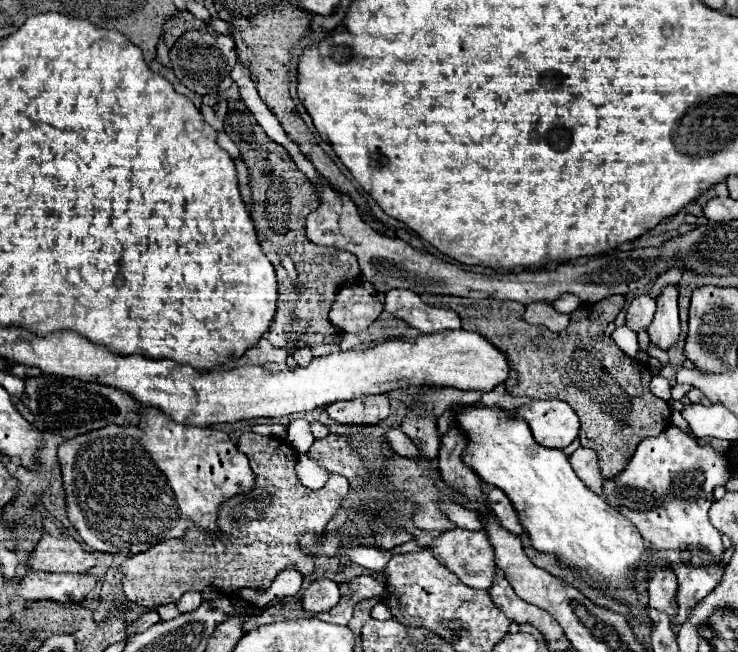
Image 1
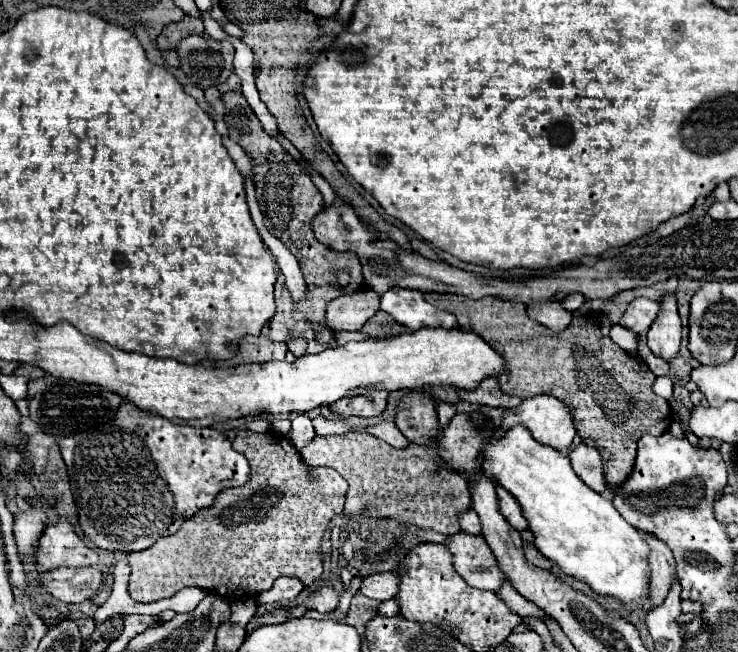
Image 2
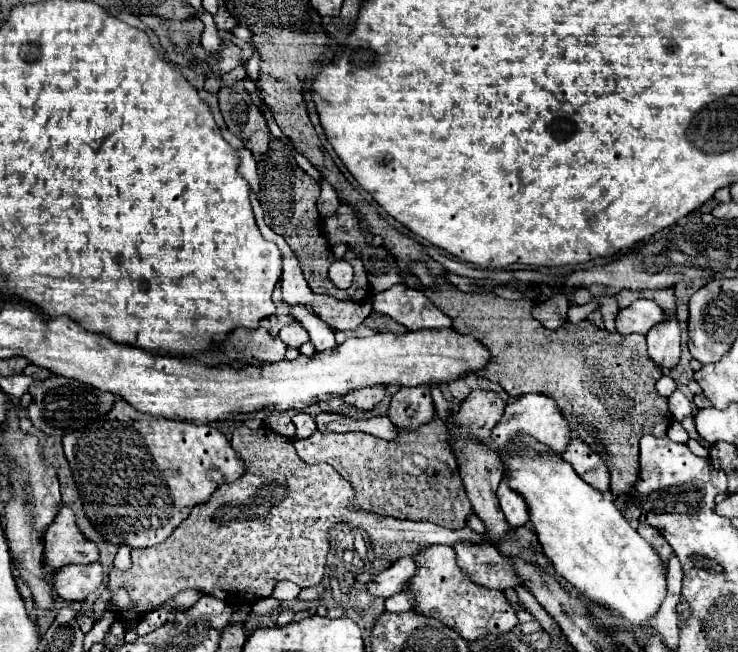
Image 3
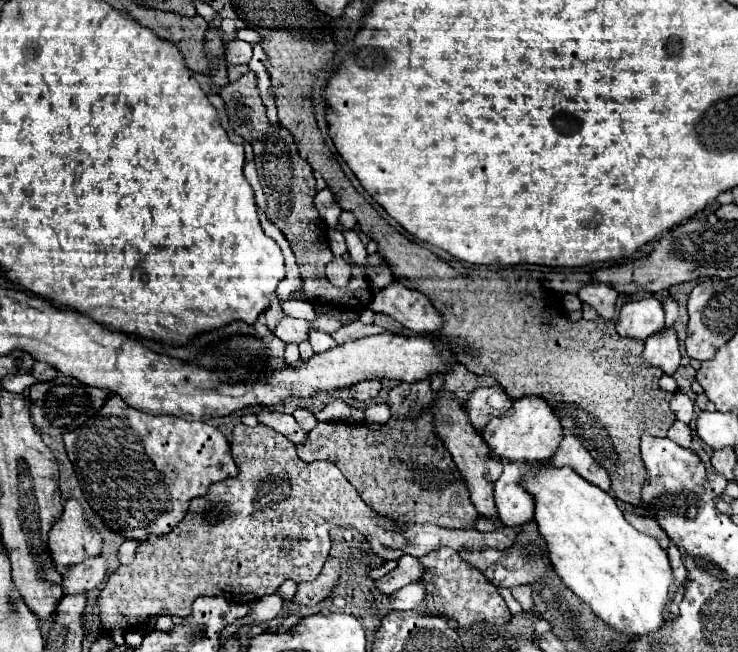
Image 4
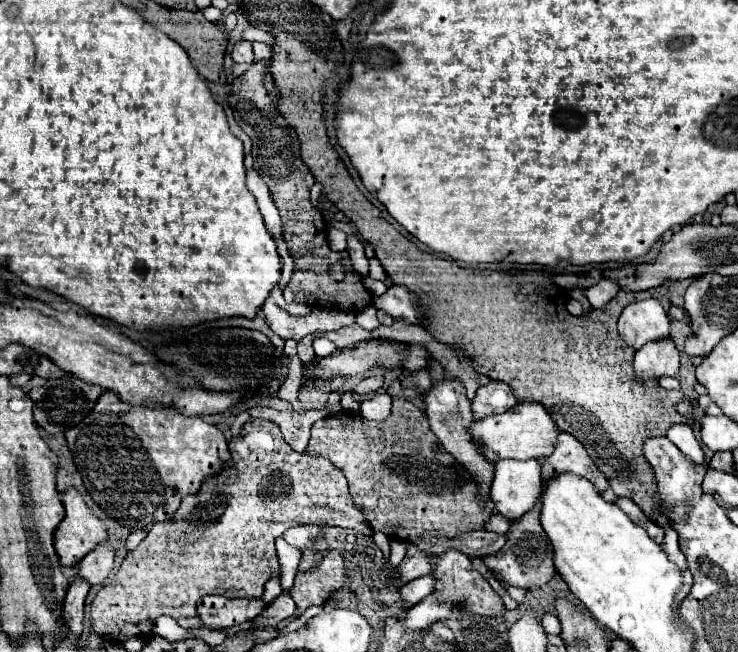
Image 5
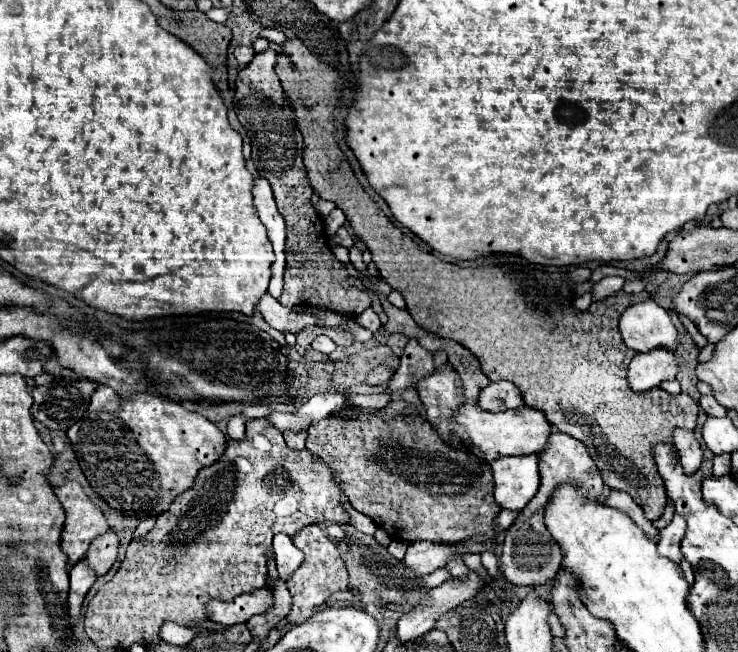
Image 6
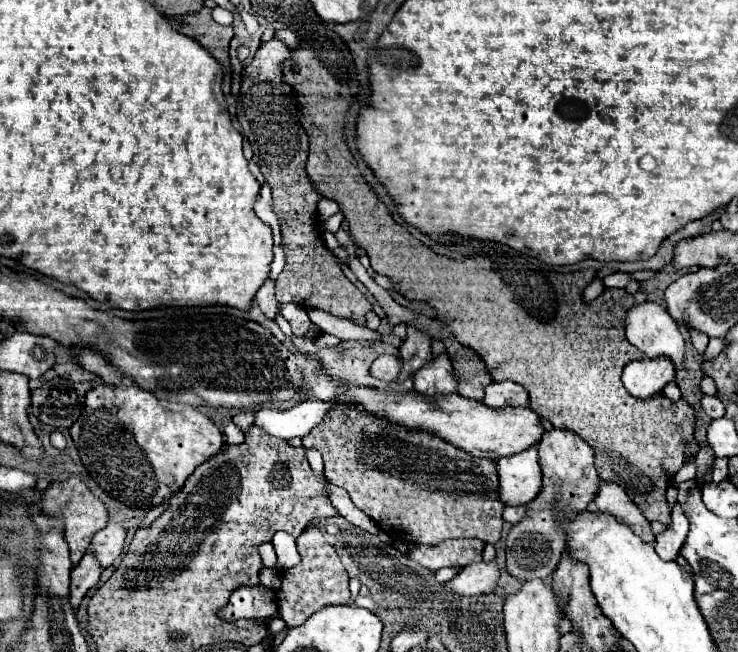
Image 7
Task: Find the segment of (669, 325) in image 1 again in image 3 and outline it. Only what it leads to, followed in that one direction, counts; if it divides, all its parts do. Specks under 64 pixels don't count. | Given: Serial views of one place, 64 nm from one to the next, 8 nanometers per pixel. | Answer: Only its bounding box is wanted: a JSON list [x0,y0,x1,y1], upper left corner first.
[648,316,680,368]

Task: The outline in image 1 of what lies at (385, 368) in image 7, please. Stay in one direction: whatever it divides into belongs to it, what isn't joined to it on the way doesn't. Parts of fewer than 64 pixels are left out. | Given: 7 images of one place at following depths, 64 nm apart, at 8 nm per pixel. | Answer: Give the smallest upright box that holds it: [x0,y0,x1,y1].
[326,394,390,424]

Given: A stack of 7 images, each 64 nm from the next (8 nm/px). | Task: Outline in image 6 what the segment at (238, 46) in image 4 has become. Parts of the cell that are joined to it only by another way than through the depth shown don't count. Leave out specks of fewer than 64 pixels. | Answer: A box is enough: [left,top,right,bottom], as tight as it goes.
[234,46,254,66]

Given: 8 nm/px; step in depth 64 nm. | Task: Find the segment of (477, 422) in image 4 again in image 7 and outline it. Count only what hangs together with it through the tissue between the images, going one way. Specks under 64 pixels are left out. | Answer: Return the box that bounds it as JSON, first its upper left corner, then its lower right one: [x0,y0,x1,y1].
[484,380,528,408]

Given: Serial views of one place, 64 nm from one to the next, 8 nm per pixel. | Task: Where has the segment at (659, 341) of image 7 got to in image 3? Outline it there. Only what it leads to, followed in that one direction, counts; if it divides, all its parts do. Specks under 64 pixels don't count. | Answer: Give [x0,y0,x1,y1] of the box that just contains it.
[616,298,664,334]

